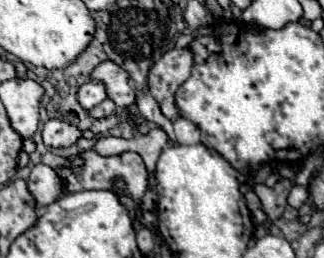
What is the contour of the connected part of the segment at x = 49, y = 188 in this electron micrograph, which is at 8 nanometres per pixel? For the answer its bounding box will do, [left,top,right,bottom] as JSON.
[27,163,63,207]

